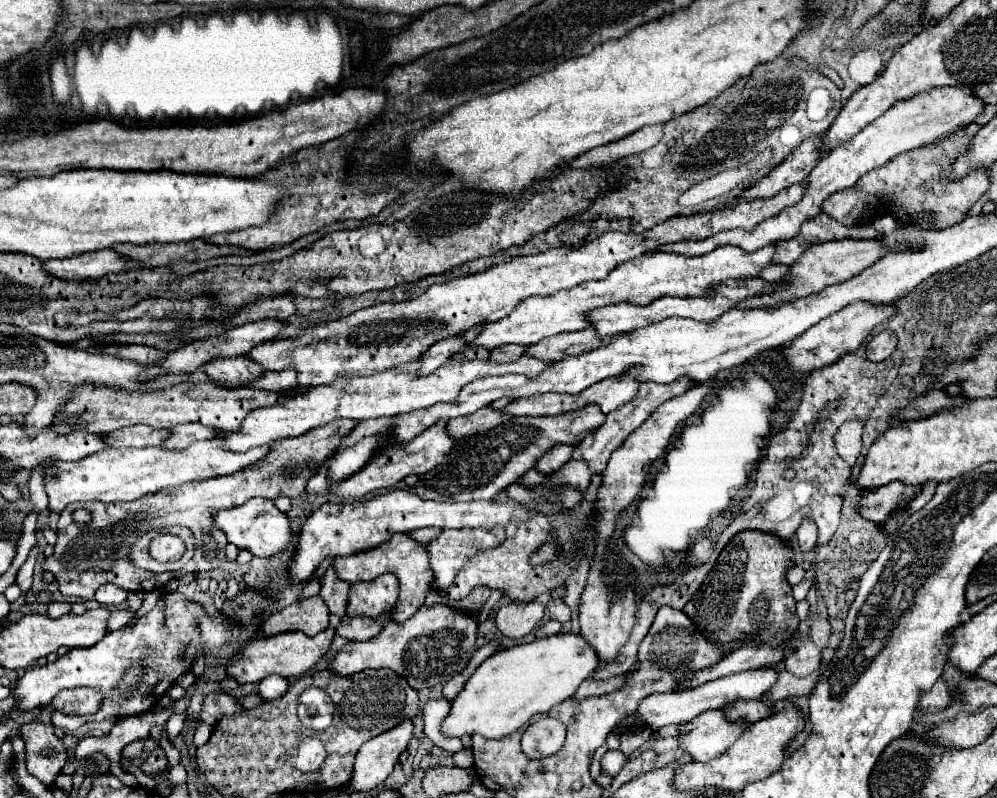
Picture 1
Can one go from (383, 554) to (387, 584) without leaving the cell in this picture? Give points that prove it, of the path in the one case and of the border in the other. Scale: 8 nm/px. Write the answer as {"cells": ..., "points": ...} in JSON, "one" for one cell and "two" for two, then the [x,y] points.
{"cells":"two","points":[[350,585],[355,582],[375,580],[377,577],[387,573],[395,574],[397,580],[399,580],[400,596],[398,597],[394,612],[390,615]]}

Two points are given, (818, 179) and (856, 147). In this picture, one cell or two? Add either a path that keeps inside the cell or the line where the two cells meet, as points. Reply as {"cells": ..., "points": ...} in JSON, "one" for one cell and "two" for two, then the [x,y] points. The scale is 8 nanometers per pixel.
{"cells":"one","points":[[821,180],[834,166]]}

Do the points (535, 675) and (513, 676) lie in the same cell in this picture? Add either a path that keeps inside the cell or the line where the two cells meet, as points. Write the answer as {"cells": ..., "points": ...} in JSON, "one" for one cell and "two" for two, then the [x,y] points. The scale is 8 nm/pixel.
{"cells":"one","points":[[524,678]]}

